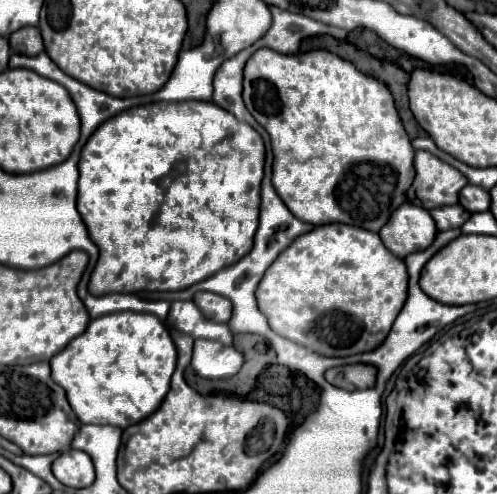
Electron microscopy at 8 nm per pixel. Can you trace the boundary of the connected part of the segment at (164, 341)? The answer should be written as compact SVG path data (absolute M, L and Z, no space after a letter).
M115 312L91 320L81 336L51 358L51 372L65 388L81 424L111 424L125 430L161 406L175 364L175 344L155 314Z

